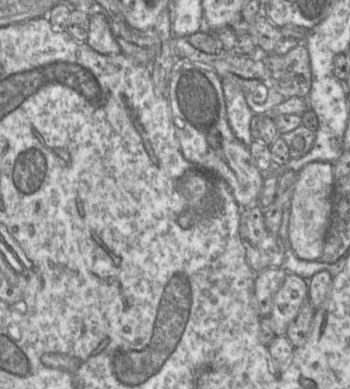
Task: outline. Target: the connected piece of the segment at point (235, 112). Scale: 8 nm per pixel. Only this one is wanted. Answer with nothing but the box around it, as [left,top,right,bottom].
[221,79,253,147]

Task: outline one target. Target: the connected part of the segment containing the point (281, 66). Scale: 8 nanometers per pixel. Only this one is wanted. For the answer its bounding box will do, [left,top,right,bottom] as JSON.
[262,43,311,98]

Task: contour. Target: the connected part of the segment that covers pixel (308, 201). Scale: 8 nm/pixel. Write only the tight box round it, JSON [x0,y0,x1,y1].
[288,161,334,260]

